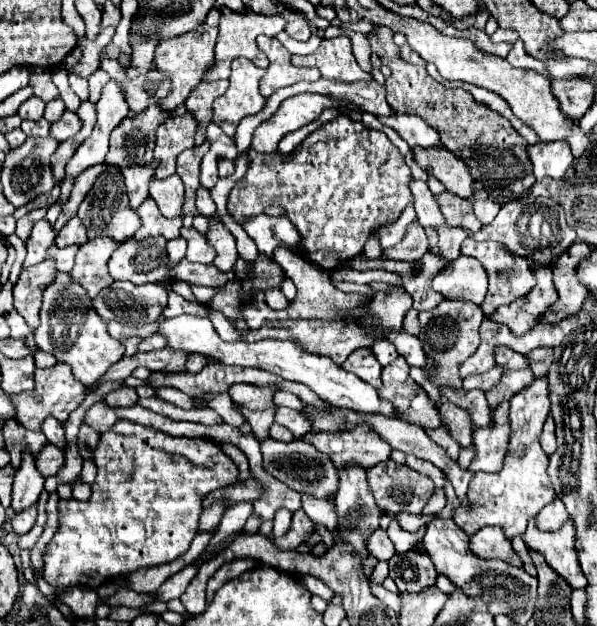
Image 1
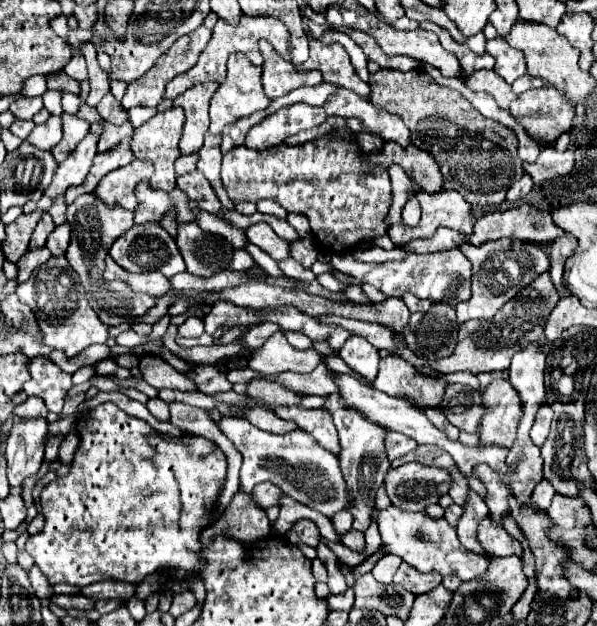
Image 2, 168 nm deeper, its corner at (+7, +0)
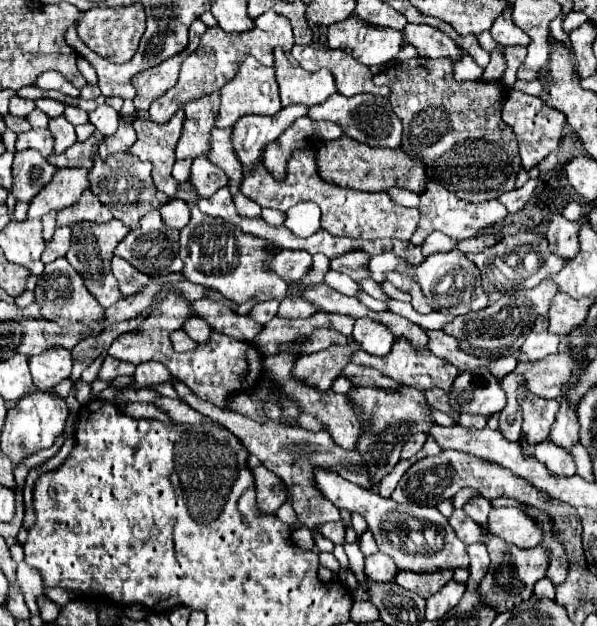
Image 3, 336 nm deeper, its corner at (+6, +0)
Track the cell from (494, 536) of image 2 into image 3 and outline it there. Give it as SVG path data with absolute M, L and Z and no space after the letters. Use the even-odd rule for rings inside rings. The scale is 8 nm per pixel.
M520 508L490 510L488 532L518 548L534 548L542 540L542 532L536 522Z

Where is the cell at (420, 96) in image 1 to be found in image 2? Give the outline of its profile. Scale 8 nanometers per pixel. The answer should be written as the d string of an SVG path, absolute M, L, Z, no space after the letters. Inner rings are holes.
M421 68L411 72L379 70L369 78L369 86L371 103L403 118L411 132L411 142L417 148L435 158L443 154L443 174L453 174L453 182L445 182L445 188L461 192L469 204L501 204L507 192L505 186L511 186L523 176L523 164L517 158L515 132L495 120L483 118L459 92L437 86ZM397 96L400 100L395 100ZM445 154L449 154L449 166L445 164Z

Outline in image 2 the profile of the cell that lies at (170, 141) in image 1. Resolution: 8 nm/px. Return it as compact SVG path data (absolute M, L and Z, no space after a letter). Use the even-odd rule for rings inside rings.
M171 108L167 112L159 112L155 114L149 122L145 122L143 126L139 126L131 138L131 152L137 160L145 160L145 162L151 162L155 172L149 180L151 188L157 188L157 190L165 190L165 192L171 192L175 188L175 170L173 170L173 164L175 160L181 156L179 152L179 138L181 138L181 130L183 130L183 122L185 122L185 116L183 116L183 110L181 108Z

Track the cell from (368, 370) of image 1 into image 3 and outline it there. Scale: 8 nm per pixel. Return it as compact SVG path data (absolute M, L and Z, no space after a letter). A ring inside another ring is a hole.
M370 318L356 320L352 338L364 352L372 356L386 356L394 344L394 336L390 334L390 330Z

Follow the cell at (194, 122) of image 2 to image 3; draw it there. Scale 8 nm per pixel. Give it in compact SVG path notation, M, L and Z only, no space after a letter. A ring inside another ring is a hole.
M212 92L184 104L184 128L176 146L176 158L196 158L208 150L208 134L218 116L220 94Z

